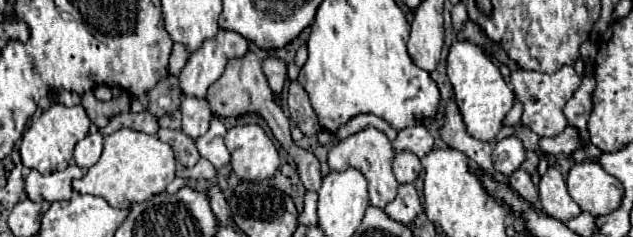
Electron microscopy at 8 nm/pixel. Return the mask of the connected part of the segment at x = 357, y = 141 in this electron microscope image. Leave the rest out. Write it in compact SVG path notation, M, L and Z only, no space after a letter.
M367 127L351 137L347 137L345 141L339 141L335 143L331 149L329 149L329 167L331 171L345 171L349 167L355 167L359 169L367 181L369 181L369 203L373 207L385 207L387 203L391 203L397 195L397 179L393 175L393 147L391 147L391 141L387 139L387 135L383 135L381 131L377 131L375 127Z

